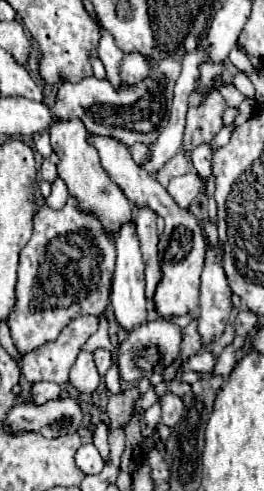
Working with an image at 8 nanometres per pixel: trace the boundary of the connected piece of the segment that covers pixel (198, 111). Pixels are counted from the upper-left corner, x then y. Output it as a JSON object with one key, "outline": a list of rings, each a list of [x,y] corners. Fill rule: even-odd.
{"outline":[[[213,91],[199,107],[191,107],[187,111],[187,127],[181,149],[193,151],[201,143],[211,143],[217,131],[223,127],[221,115],[227,109],[219,91]]]}

